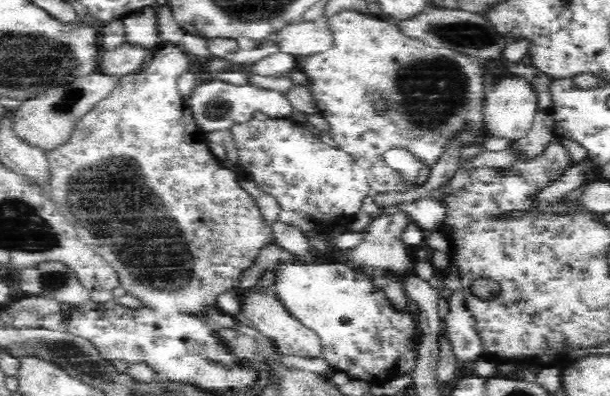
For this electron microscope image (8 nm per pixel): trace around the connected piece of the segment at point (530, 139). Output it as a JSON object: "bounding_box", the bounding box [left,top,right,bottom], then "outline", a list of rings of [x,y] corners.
{"bounding_box":[512,110,556,158],"outline":[[[539,110],[529,132],[517,139],[512,147],[523,150],[527,154],[527,158],[535,158],[556,137],[553,112],[551,110]]]}

